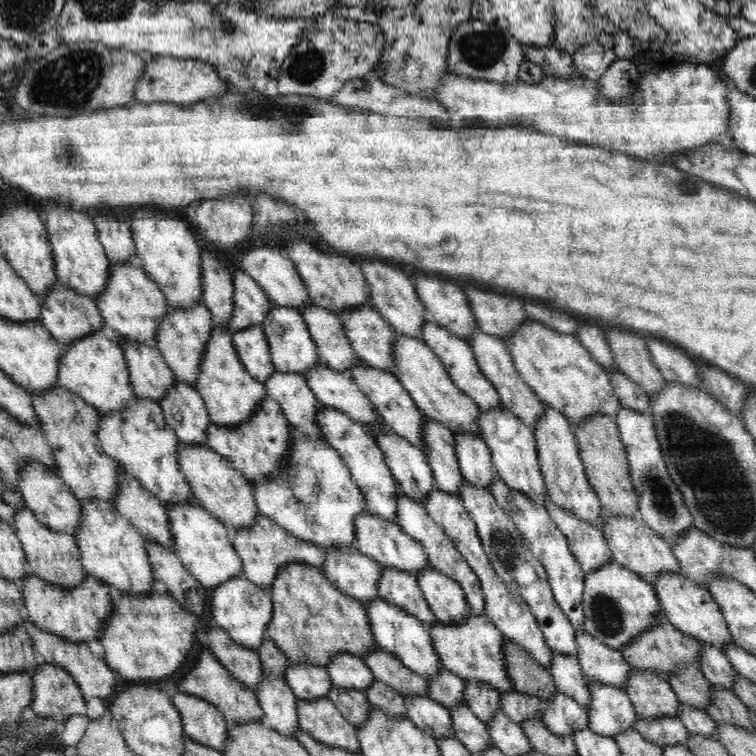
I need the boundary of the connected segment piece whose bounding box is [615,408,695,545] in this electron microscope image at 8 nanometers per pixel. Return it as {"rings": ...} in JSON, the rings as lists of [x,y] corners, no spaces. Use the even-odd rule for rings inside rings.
{"rings":[[[620,408],[615,418],[628,457],[630,479],[638,493],[639,517],[670,545],[677,544],[683,538],[685,531],[695,526],[694,517],[668,473],[666,459],[662,455],[662,447],[654,427],[654,417],[648,412]]]}

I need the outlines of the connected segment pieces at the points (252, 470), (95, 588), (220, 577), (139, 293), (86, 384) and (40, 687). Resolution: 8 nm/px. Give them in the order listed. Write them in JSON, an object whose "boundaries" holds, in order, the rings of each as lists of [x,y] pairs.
{"boundaries":[[[[266,396],[254,410],[254,416],[238,426],[218,426],[210,422],[206,432],[206,445],[227,457],[228,462],[250,483],[258,483],[285,468],[285,455],[288,454],[292,442],[290,426],[290,421],[286,419],[279,403]]],[[[29,573],[26,578],[22,578],[20,585],[28,619],[41,629],[55,633],[71,642],[82,643],[94,638],[98,639],[114,604],[105,583],[89,574],[86,574],[84,581],[74,589],[62,589]]],[[[166,503],[168,519],[171,521],[174,549],[184,567],[208,590],[216,589],[234,576],[242,576],[243,563],[232,542],[232,531],[221,524],[204,507],[198,504]]],[[[110,262],[110,280],[106,288],[96,296],[95,303],[106,326],[120,332],[131,342],[148,343],[152,346],[168,310],[168,301],[160,287],[147,275],[142,266],[128,262]]],[[[92,332],[84,336],[78,342],[72,342],[70,346],[62,346],[64,354],[60,358],[60,374],[58,374],[58,383],[70,392],[82,397],[86,403],[93,406],[101,412],[120,412],[130,406],[130,402],[136,400],[136,393],[130,380],[128,365],[126,365],[126,355],[122,352],[122,347],[116,346],[110,338],[106,338],[102,332]]],[[[40,662],[41,666],[32,674],[31,709],[46,719],[60,713],[84,716],[86,701],[72,675],[57,665]]]]}

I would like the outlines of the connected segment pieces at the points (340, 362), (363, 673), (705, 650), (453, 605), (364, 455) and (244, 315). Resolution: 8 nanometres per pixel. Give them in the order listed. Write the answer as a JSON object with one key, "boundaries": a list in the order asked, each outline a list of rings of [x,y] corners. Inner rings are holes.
{"boundaries":[[[[306,304],[299,309],[318,345],[320,362],[338,372],[350,373],[363,360],[352,349],[344,324],[335,314],[317,304]]],[[[348,652],[340,653],[326,666],[333,686],[353,688],[366,693],[366,688],[375,680],[369,666],[358,656],[350,655]]],[[[711,644],[702,645],[702,657],[699,669],[713,685],[734,691],[734,680],[737,678],[737,671],[730,663],[728,656],[723,649],[716,648]]],[[[430,566],[416,573],[420,589],[437,620],[446,624],[464,622],[471,610],[458,582]]],[[[320,404],[316,423],[324,435],[328,446],[336,449],[342,457],[342,461],[350,469],[352,478],[356,481],[364,499],[366,499],[366,511],[374,516],[383,518],[399,525],[398,520],[398,496],[402,493],[400,485],[396,483],[396,477],[386,465],[384,451],[376,445],[376,439],[359,422],[352,420],[335,407]]],[[[241,270],[235,271],[232,279],[234,279],[234,312],[232,312],[232,319],[227,329],[232,334],[236,334],[238,330],[262,325],[267,320],[268,312],[276,304],[268,298],[266,291],[248,273]]]]}

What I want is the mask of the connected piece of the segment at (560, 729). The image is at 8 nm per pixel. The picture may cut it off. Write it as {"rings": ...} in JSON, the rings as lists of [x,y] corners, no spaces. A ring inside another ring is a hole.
{"rings":[[[556,692],[554,698],[542,701],[540,718],[550,732],[560,736],[572,736],[578,730],[588,728],[588,711],[572,697]]]}

